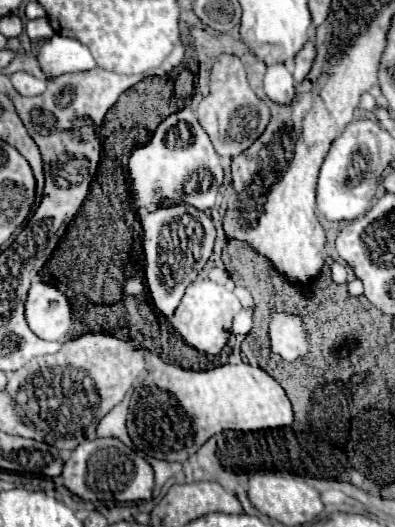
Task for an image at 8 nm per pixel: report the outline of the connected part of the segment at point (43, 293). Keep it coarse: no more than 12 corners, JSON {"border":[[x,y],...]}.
{"border":[[34,280],[26,322],[38,338],[62,340],[72,308],[58,288]]}

